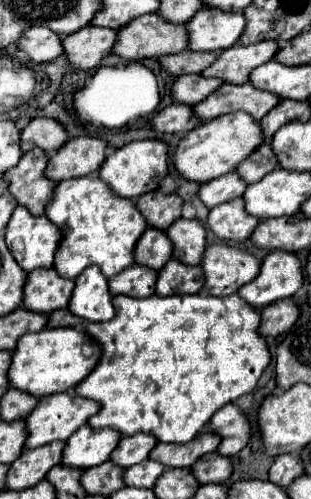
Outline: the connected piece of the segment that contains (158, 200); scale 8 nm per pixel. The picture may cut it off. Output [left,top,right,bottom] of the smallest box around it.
[137,190,183,230]

